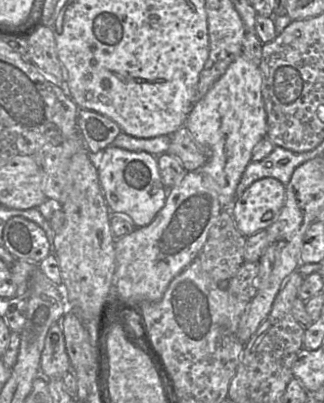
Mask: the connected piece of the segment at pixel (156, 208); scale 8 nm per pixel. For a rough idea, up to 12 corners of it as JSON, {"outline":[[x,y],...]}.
{"outline":[[90,154],[110,212],[147,226],[165,205],[157,156]]}

